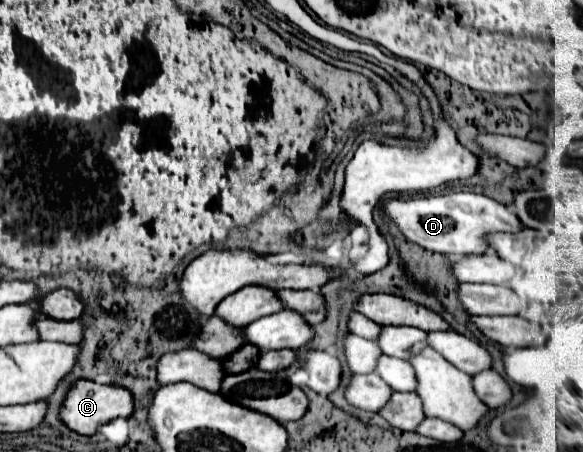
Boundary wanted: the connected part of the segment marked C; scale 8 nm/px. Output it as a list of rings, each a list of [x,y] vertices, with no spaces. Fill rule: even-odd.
[[[79,380],[65,398],[65,406],[61,408],[61,420],[75,430],[77,434],[95,434],[99,426],[115,420],[129,418],[133,414],[133,394],[123,386],[105,386],[89,380]]]

